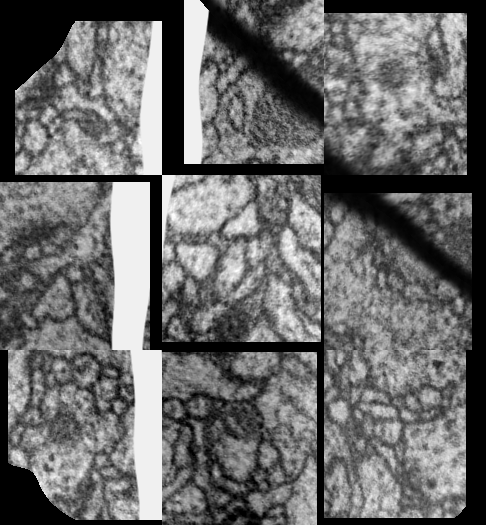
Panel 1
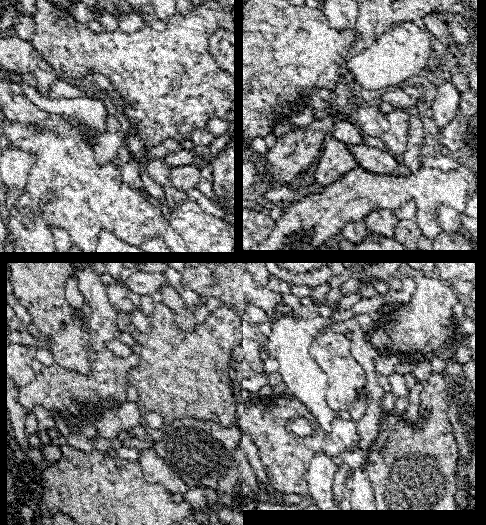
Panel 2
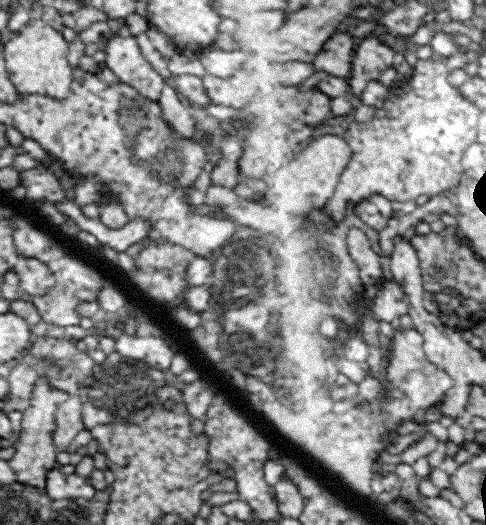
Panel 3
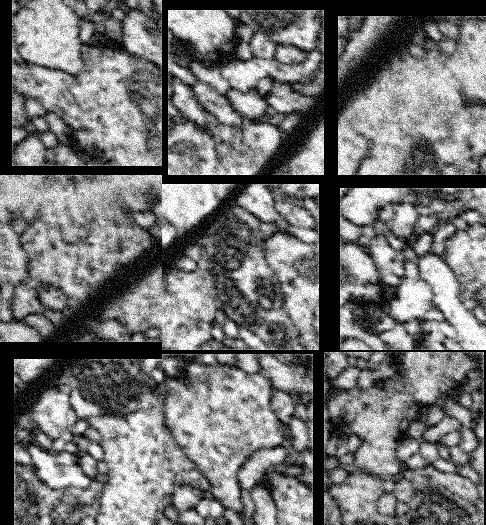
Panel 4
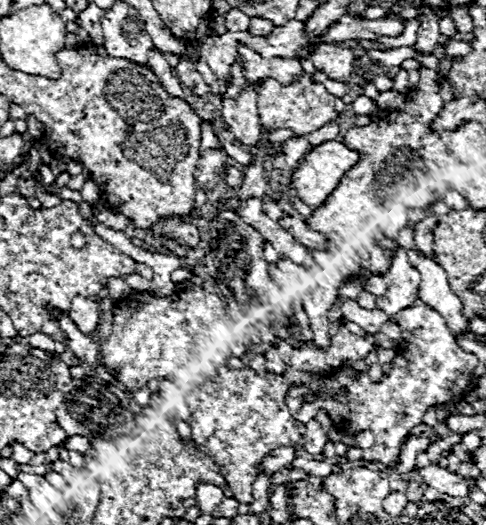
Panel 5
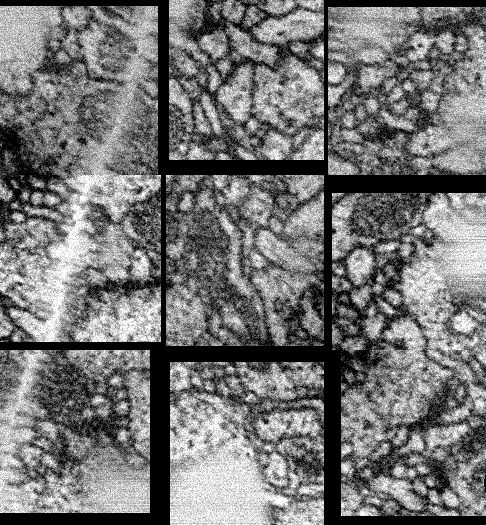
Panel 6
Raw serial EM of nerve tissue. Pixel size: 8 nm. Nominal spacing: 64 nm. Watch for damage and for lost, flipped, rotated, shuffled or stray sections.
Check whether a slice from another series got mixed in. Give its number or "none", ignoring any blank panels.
none

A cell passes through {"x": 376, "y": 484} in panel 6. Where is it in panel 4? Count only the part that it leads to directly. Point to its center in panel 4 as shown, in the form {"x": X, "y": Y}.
{"x": 463, "y": 488}

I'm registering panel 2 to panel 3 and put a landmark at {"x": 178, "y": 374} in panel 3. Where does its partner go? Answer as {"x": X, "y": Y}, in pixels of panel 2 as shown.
{"x": 143, "y": 445}

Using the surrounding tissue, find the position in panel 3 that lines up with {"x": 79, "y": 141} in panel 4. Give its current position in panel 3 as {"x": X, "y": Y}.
{"x": 54, "y": 162}

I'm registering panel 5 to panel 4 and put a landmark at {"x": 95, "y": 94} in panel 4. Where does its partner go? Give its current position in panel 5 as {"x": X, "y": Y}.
{"x": 76, "y": 99}

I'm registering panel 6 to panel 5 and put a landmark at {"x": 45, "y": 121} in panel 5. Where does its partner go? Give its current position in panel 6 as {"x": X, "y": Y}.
{"x": 23, "y": 144}

